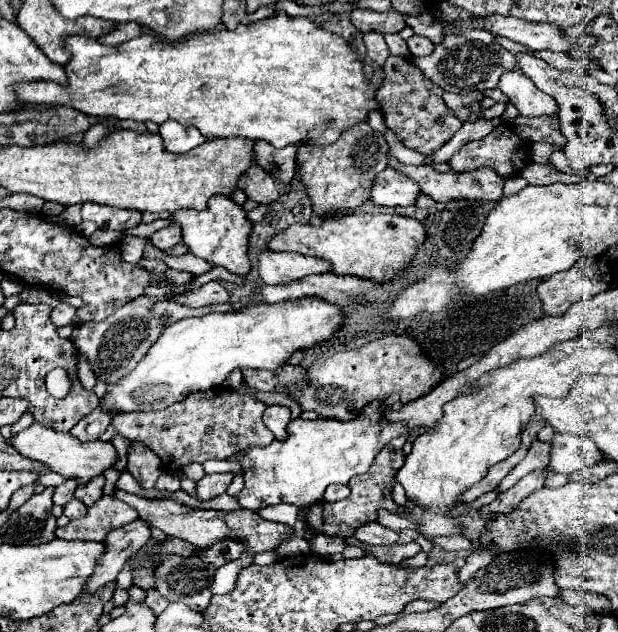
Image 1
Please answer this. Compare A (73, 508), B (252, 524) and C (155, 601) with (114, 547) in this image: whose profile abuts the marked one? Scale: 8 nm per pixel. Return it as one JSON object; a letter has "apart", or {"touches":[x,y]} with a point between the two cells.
{"A":"apart","B":{"touches":[146,520]},"C":"apart"}

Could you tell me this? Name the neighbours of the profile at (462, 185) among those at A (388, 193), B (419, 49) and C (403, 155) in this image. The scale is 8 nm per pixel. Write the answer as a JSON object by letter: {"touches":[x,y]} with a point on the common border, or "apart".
{"A":{"touches":[407,175]},"B":"apart","C":{"touches":[404,164]}}

